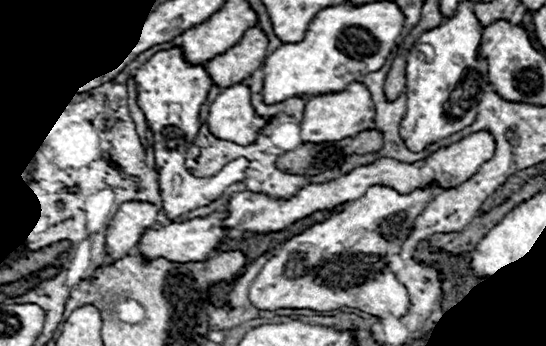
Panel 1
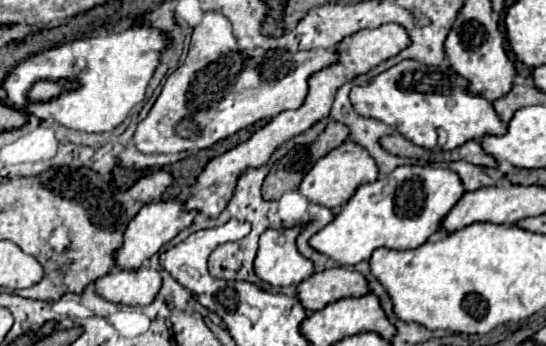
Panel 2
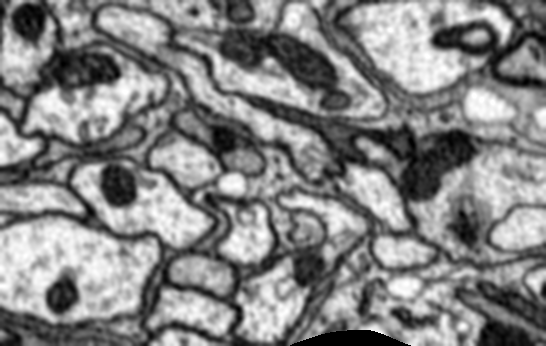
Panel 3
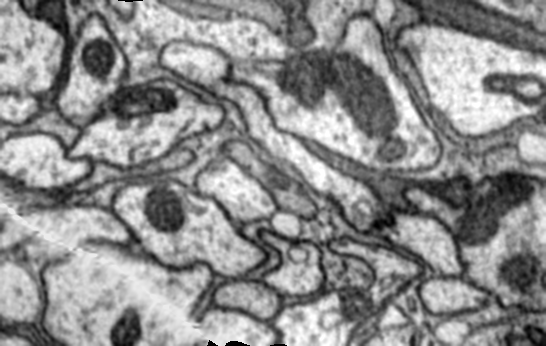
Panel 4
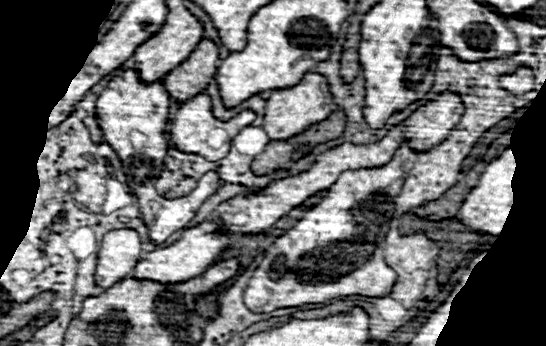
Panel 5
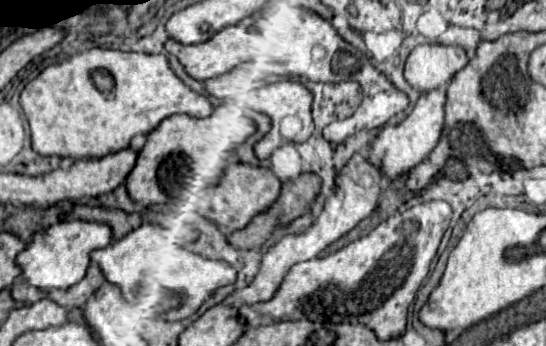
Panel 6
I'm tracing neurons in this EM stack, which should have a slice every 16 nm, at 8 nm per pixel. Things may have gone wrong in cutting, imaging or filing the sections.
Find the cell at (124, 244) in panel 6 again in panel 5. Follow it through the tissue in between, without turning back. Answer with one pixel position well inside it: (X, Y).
(399, 46)

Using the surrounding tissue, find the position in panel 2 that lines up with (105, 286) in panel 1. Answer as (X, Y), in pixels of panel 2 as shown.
(66, 274)

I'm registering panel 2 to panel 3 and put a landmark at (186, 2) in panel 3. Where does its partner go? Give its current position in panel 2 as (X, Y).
(326, 21)

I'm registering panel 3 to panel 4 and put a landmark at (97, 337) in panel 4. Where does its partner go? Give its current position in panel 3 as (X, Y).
(32, 298)

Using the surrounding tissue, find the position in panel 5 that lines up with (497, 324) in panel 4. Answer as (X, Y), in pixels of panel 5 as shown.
(71, 287)

